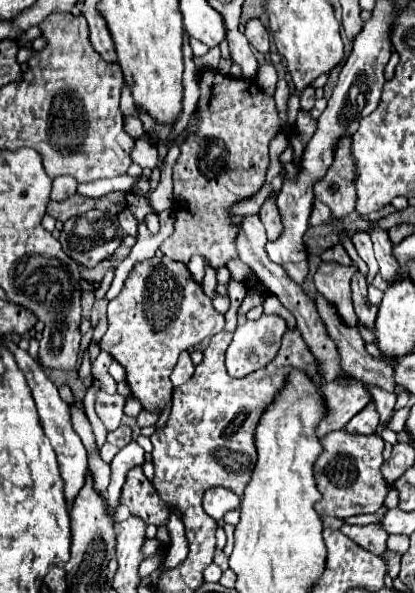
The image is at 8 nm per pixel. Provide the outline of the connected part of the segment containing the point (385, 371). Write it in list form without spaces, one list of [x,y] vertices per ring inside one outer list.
[[[318,293],[316,307],[326,323],[328,335],[338,347],[342,357],[344,371],[362,383],[374,383],[386,391],[394,391],[394,369],[388,361],[378,361],[364,349],[364,339],[358,333],[358,327],[346,327],[342,319],[336,315],[334,307]]]

